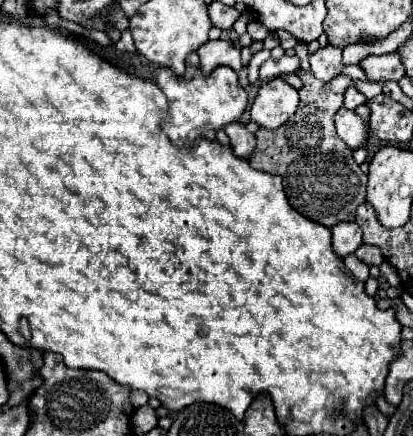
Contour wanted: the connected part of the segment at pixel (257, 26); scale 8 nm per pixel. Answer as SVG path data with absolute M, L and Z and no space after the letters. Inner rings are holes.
M253 20L248 24L247 32L254 41L263 41L270 34L258 20Z

